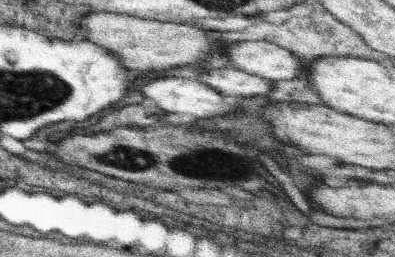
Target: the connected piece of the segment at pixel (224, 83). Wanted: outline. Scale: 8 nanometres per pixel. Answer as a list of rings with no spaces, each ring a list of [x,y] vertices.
[[[230,67],[220,70],[210,70],[198,76],[202,83],[222,92],[225,95],[254,96],[254,94],[268,94],[274,88],[274,81],[250,74],[242,69]]]

